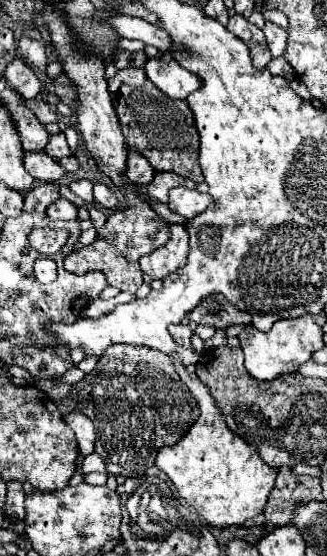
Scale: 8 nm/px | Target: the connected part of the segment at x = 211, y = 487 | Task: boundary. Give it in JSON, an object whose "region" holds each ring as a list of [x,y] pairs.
{"region":[[[175,354],[169,356],[179,378],[195,396],[201,416],[175,446],[163,446],[159,450],[155,466],[169,476],[181,498],[185,498],[185,502],[193,506],[207,524],[221,530],[225,530],[225,526],[243,526],[245,520],[257,516],[265,508],[277,470],[267,466],[253,446],[227,428],[215,400],[209,396],[197,374],[189,374],[185,366],[181,366],[181,358]]]}

